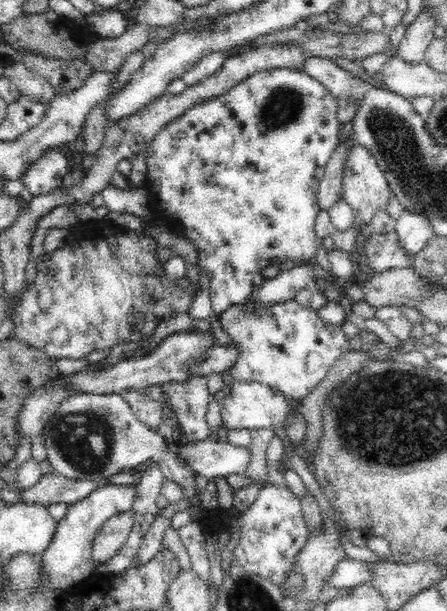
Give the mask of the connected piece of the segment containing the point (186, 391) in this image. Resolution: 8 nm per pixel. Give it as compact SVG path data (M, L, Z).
M190 377L184 382L162 382L158 386L162 387L168 397L168 402L164 406L175 418L179 433L186 434L190 443L209 439L211 431L208 428L206 413L211 397L208 391L207 377Z

